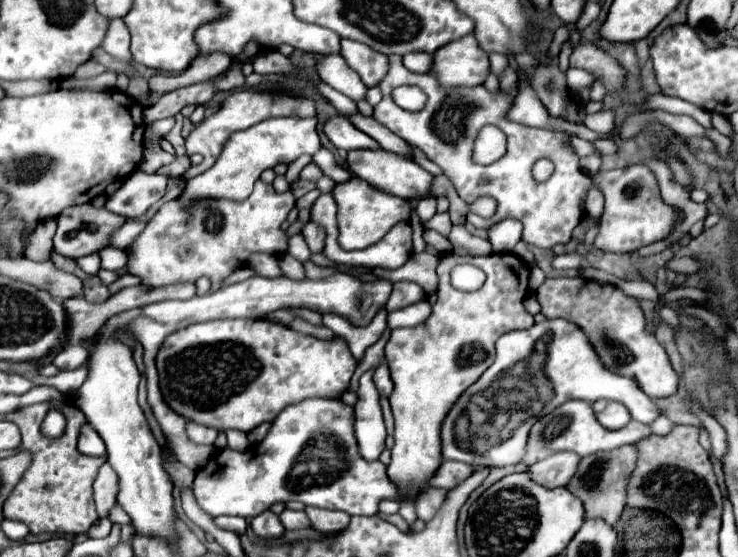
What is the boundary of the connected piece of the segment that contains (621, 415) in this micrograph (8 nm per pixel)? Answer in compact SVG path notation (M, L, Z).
M595 401L593 403L595 415L599 419L599 423L607 429L619 429L625 427L631 421L631 413L627 411L627 407L623 407L617 401Z

